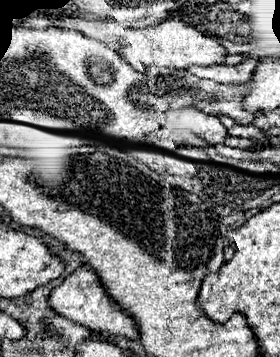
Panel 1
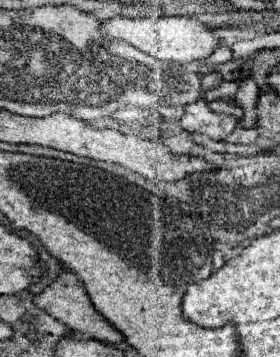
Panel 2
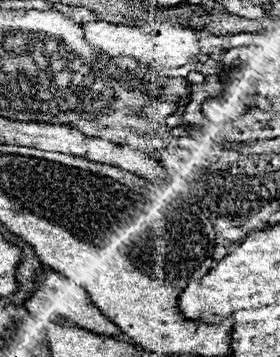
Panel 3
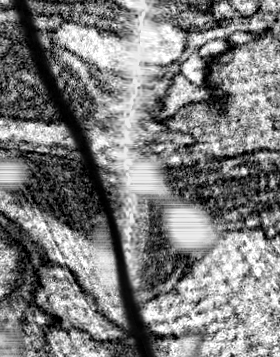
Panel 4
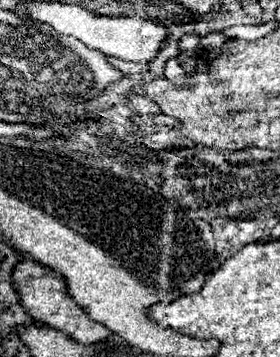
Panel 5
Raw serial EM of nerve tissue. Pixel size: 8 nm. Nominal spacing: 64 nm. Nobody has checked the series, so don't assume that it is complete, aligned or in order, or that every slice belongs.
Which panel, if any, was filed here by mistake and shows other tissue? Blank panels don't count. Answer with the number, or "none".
none

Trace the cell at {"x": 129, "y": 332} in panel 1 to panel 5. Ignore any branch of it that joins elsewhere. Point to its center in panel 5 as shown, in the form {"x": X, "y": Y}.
{"x": 42, "y": 294}

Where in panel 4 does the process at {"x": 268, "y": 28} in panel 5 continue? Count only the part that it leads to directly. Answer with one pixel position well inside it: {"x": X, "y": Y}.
{"x": 241, "y": 37}

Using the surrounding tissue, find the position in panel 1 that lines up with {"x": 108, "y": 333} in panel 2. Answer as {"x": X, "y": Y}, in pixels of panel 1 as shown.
{"x": 114, "y": 325}

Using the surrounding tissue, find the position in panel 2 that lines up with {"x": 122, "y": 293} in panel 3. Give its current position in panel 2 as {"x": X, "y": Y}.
{"x": 118, "y": 298}

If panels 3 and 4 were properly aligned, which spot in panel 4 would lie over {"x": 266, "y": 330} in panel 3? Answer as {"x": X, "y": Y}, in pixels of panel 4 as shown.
{"x": 248, "y": 333}

